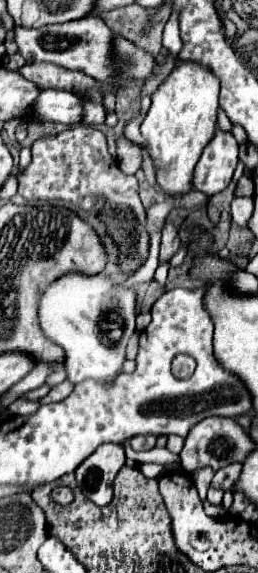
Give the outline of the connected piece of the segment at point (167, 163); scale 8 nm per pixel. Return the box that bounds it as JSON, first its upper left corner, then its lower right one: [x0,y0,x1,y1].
[140,62,218,198]

